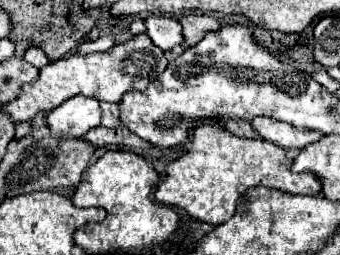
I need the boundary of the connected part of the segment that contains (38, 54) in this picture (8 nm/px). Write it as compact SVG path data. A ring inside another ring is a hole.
M28 46L26 50L24 50L24 58L30 62L30 64L34 64L36 68L42 68L42 66L46 66L50 60L48 60L48 56L46 56L46 52L42 50L42 48L38 48L38 46Z

